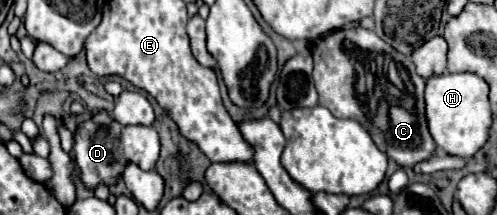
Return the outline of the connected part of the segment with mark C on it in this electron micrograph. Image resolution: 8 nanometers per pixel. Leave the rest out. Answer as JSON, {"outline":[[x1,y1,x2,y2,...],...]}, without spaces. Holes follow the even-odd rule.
{"outline":[[354,27,354,29,338,29,322,37,312,47,314,57,314,83,320,95,320,105,328,107,332,115,358,121,370,135,380,151,388,155,388,159,396,161,400,167,414,167,420,161,436,155,436,143,428,135,428,125,424,119,424,79,416,73,414,63,408,55,398,53,386,41,382,41,374,31],[376,55,390,55,398,65,400,73,406,73,404,87,400,95,370,95,370,91,360,91,356,63,376,63]]}

